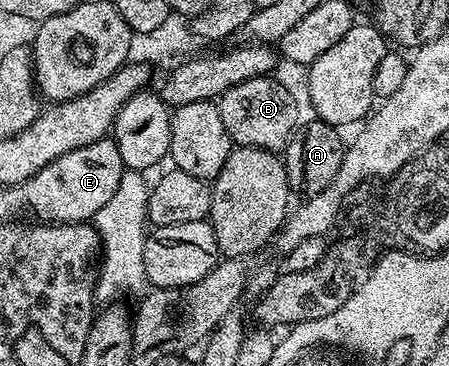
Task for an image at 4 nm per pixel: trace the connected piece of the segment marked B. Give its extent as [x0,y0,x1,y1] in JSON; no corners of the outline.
[216,75,298,153]

